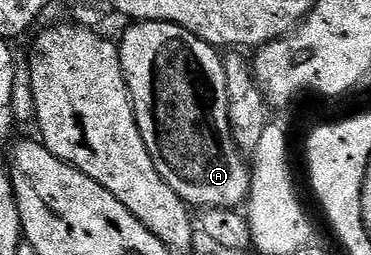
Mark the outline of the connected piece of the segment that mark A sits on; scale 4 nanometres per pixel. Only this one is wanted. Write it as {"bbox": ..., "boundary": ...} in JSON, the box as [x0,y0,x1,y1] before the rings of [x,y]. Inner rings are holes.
{"bbox":[118,21,252,209],"boundary":[[[139,21],[125,29],[124,36],[118,39],[118,50],[142,141],[170,189],[174,189],[174,193],[178,193],[185,203],[196,209],[239,208],[247,200],[252,173],[246,159],[240,156],[243,155],[241,148],[237,147],[229,131],[226,73],[221,52],[173,23]]]}

